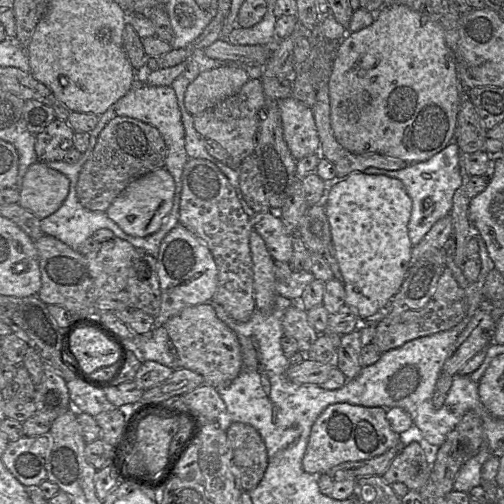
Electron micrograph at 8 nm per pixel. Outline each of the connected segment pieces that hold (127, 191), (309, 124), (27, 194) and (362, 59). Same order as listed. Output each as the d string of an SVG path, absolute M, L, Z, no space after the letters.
M159 168L129 183L109 206L106 215L127 235L146 237L163 226L173 207L174 194L172 175L166 168Z
M292 96L279 100L284 140L296 160L317 154L320 139L312 108Z
M37 160L23 177L18 204L38 219L44 219L60 208L69 186L70 181L64 174Z
M405 5L382 7L370 26L357 32L346 29L333 62L328 88L334 136L352 153L379 153L413 164L430 159L454 140L464 88L444 30L426 12Z

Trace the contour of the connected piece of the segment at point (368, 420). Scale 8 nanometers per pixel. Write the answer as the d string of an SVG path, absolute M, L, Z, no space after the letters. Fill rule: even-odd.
M332 404L319 415L311 428L302 468L312 475L327 474L342 463L374 458L400 443L399 434L391 429L386 418L385 408Z

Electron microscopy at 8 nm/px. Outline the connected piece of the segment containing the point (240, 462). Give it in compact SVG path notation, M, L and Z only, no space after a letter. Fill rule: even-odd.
M226 422L227 438L232 449L234 464L240 472L243 490L258 486L268 466L268 454L259 432L251 425Z

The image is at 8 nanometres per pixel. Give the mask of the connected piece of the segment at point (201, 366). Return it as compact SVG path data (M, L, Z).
M212 303L186 307L170 318L164 327L181 367L202 375L204 384L224 389L239 375L242 366L239 341L235 333L216 316Z

